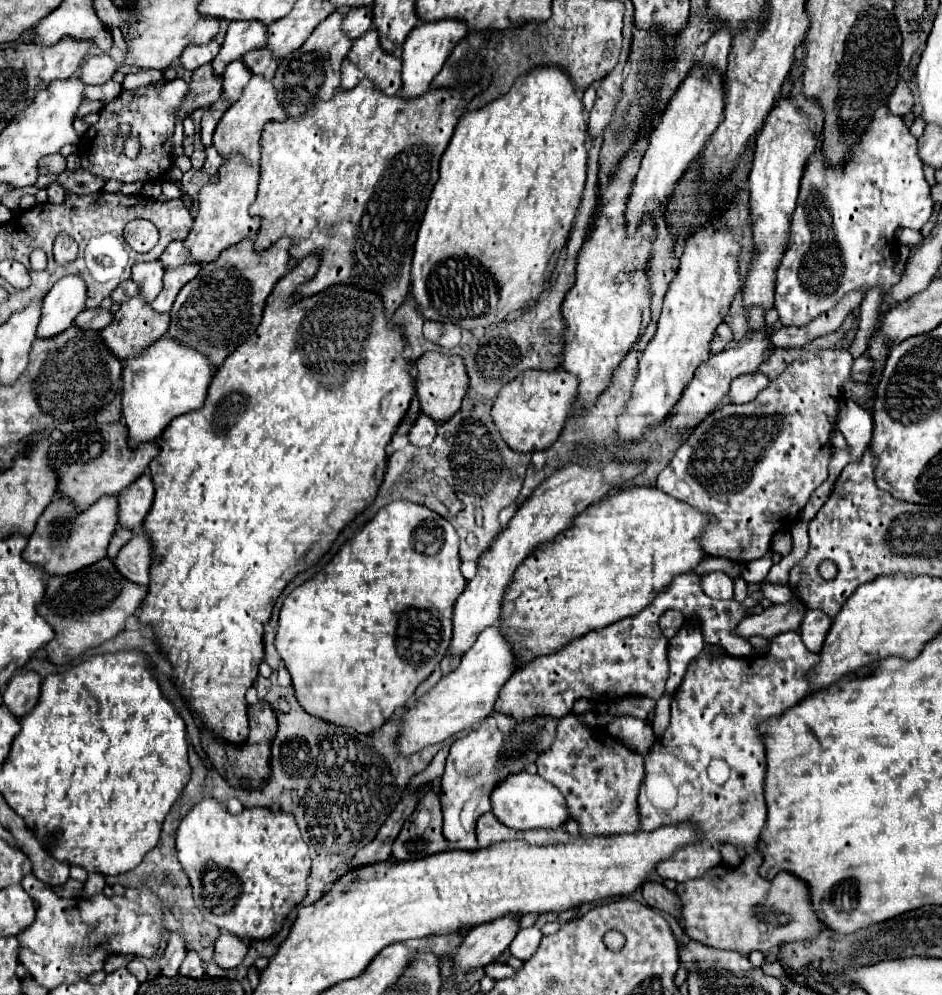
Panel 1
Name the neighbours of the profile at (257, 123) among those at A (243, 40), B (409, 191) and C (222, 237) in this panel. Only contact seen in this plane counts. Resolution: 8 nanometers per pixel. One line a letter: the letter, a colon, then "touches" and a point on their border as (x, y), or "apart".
A: apart
B: touches (261, 136)
C: touches (244, 158)

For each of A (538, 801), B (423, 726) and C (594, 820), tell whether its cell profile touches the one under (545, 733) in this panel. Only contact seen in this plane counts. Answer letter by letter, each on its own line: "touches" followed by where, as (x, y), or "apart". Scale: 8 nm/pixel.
A: touches (501, 783)
B: touches (480, 722)
C: touches (552, 744)

